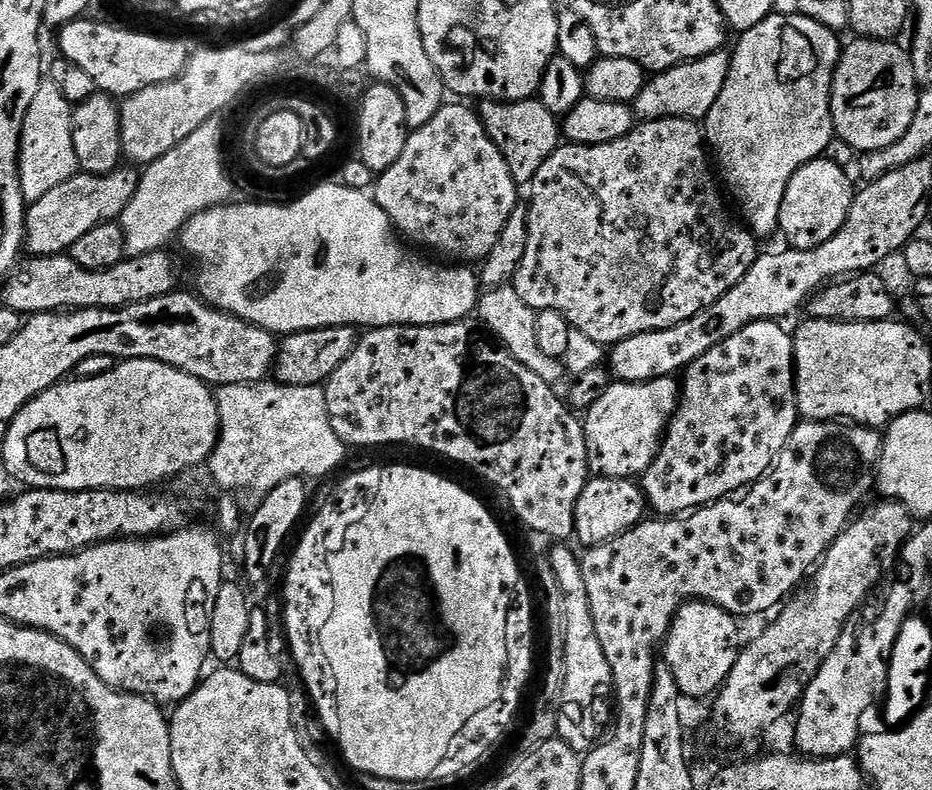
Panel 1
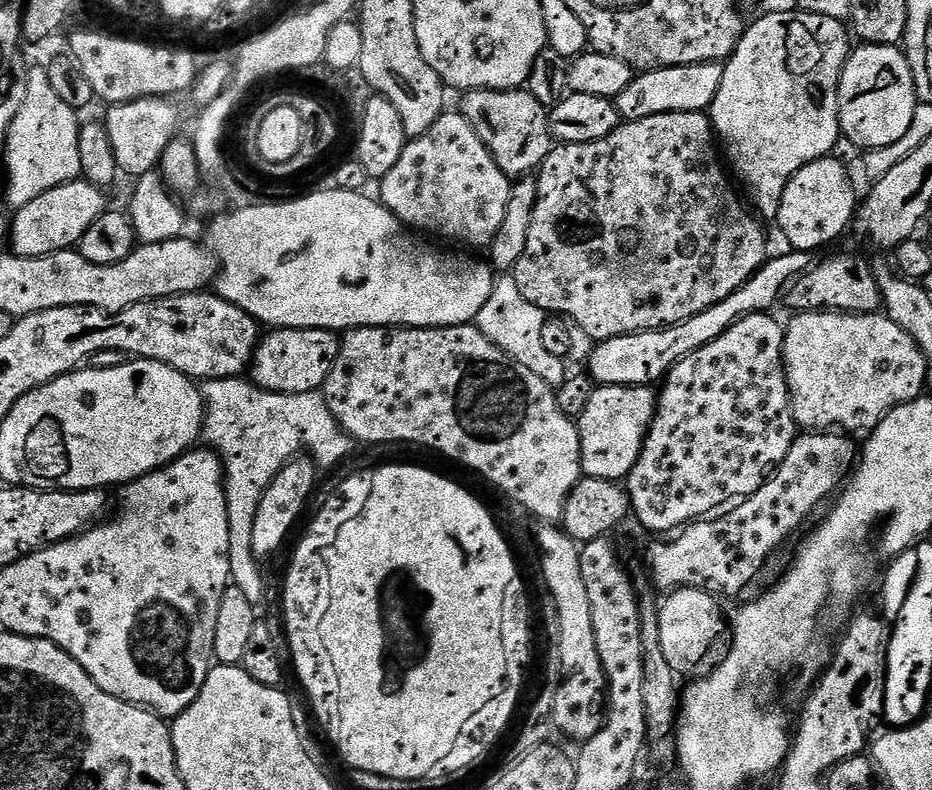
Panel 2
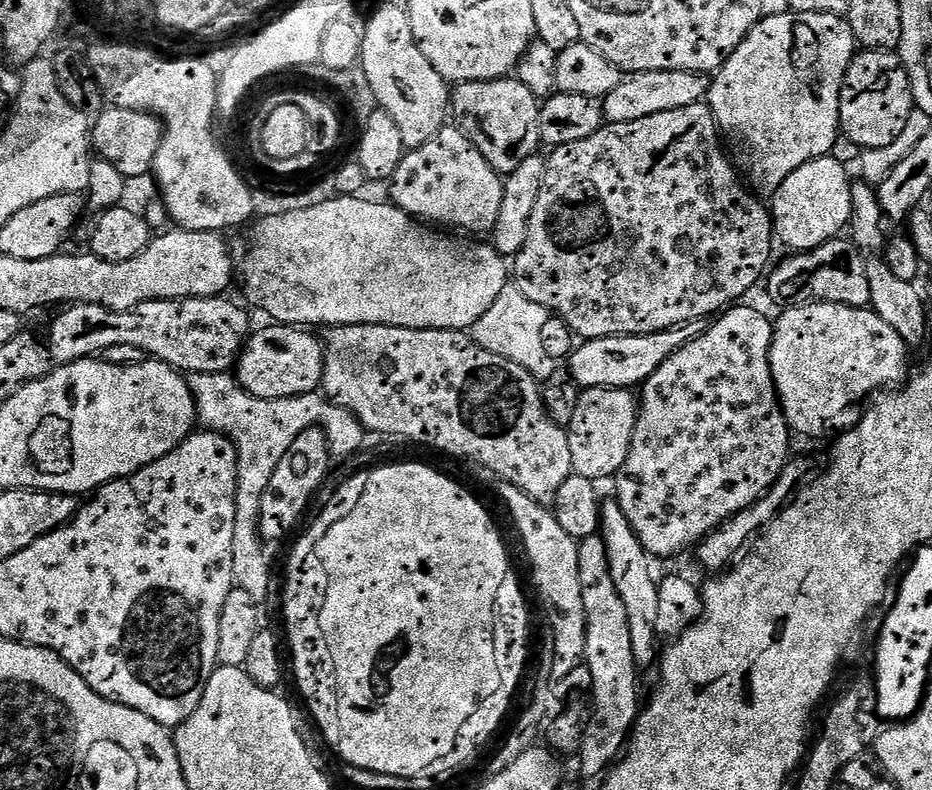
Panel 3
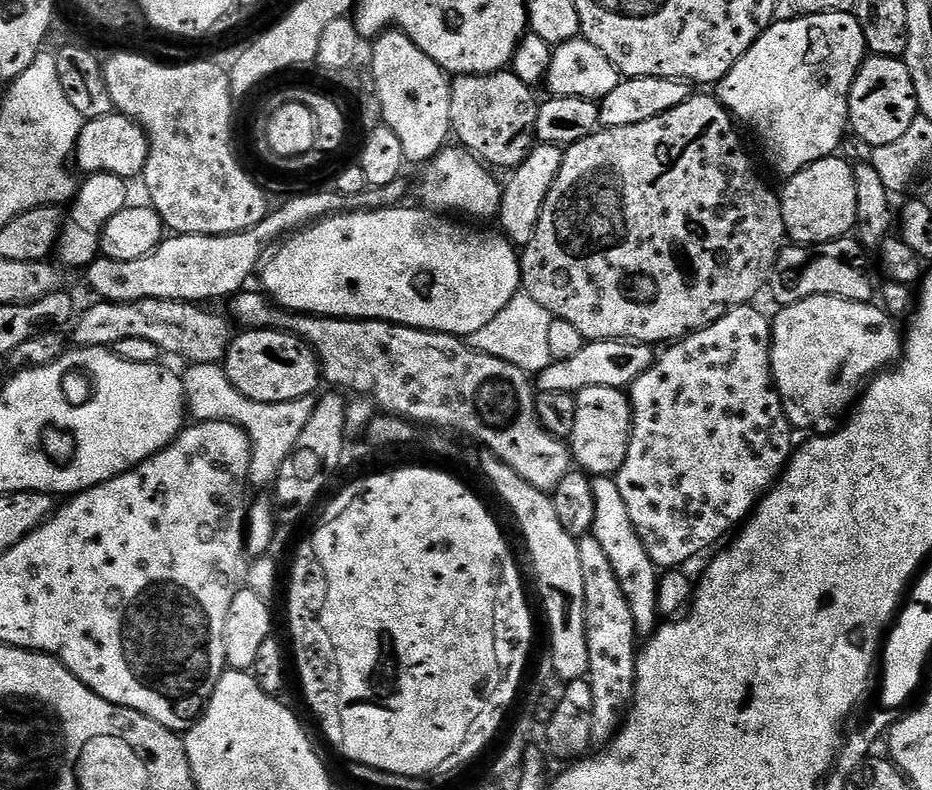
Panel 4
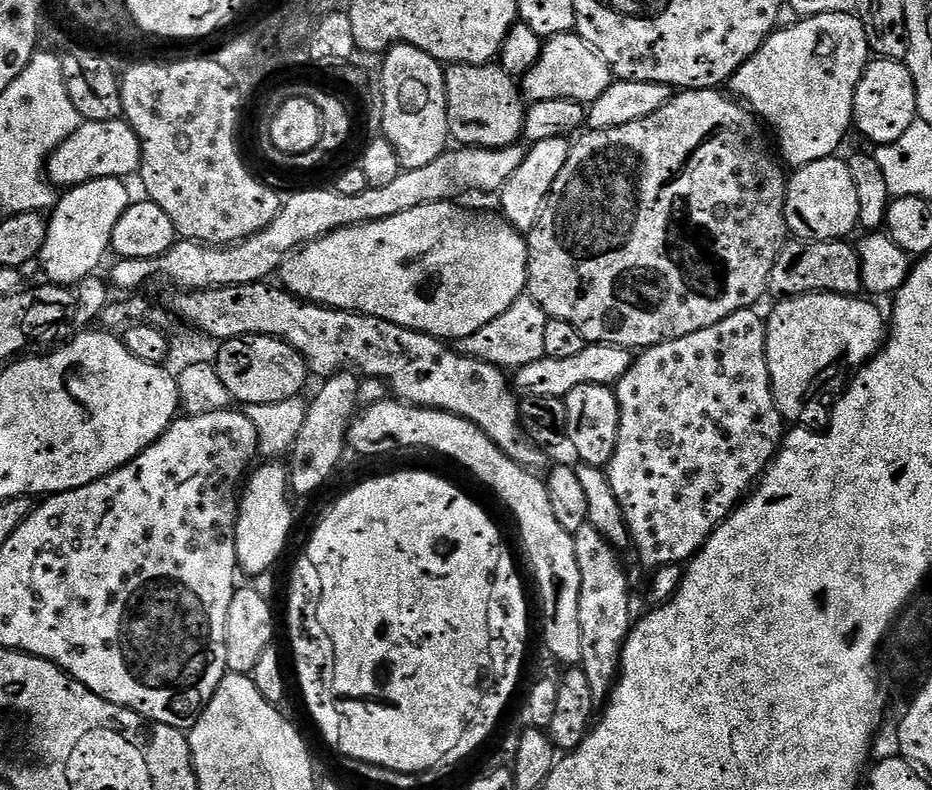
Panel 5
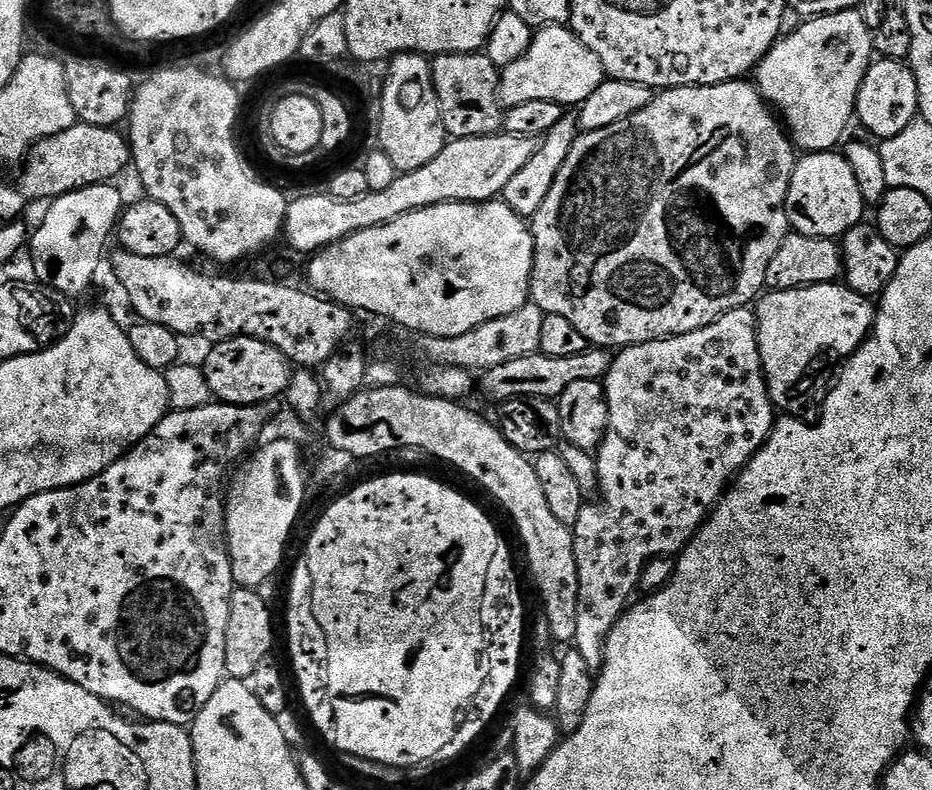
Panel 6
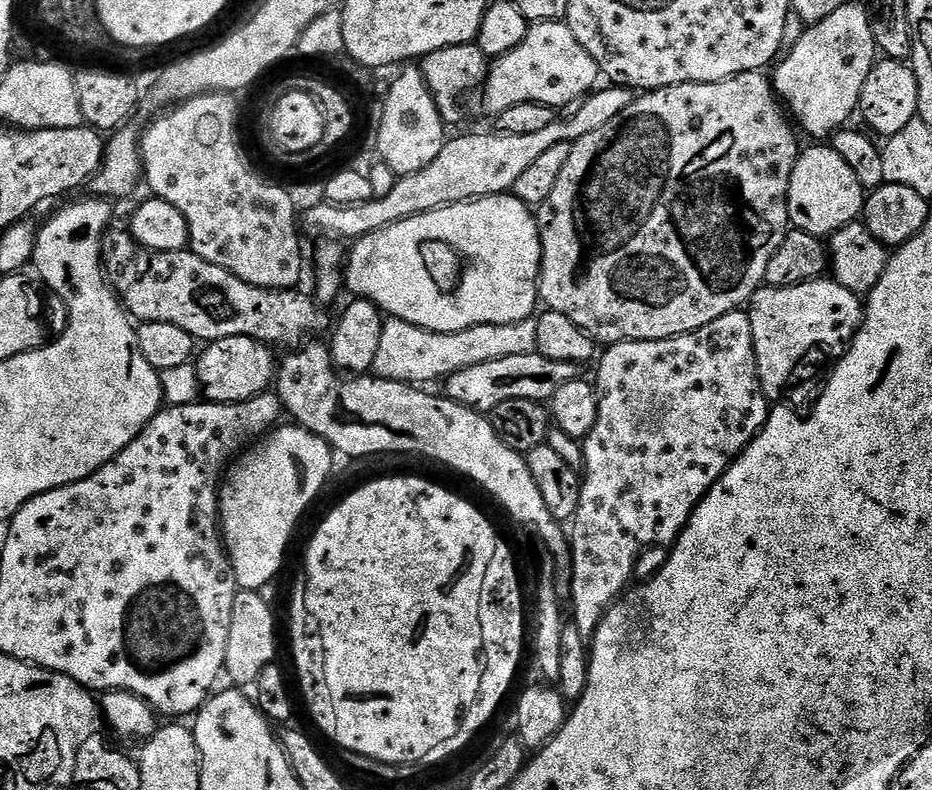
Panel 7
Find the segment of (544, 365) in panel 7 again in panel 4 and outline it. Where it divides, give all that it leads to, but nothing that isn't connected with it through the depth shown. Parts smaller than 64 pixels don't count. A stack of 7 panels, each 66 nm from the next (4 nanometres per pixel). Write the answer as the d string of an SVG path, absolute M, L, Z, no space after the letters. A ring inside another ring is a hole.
M594 340L585 343L574 358L558 360L541 370L534 384L540 392L578 393L590 386L610 386L627 389L652 365L654 352L649 345L637 344L634 340Z

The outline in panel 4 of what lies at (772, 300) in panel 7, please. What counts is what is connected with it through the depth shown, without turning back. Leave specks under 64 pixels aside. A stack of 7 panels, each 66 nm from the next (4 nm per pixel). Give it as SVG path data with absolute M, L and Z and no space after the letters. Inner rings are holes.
M815 296L814 298L806 298L799 300L793 304L783 305L777 314L776 320L771 321L772 326L772 378L776 386L776 393L780 395L780 400L784 404L784 412L788 415L788 421L792 423L793 429L812 428L815 424L820 424L823 420L828 420L831 416L836 416L840 411L851 409L857 403L858 397L861 395L862 389L867 385L873 376L893 367L896 361L902 355L902 332L896 329L897 321L884 311L883 307L877 306L875 303L854 302L853 300L843 300L837 296Z

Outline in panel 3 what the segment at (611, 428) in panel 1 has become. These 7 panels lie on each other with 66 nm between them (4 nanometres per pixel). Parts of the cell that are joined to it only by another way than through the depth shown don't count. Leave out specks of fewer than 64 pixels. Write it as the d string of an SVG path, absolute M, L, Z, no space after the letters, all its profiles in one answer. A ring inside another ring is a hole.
M585 388L580 393L574 418L566 426L572 471L593 482L611 481L622 470L632 449L638 423L638 396L626 388Z

